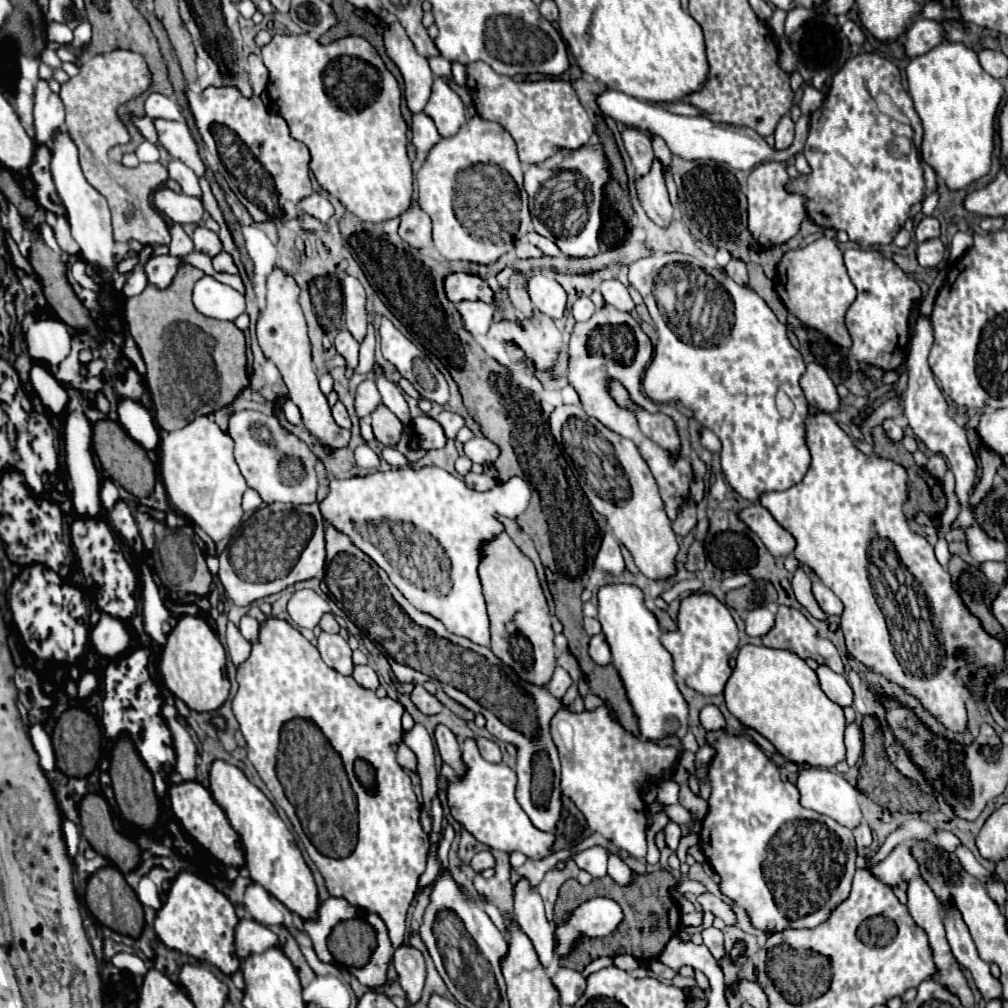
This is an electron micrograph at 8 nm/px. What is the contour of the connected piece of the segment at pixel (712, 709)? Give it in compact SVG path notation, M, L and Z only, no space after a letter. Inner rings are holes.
M705 706L701 710L701 724L707 732L713 730L723 730L725 728L725 718L717 706Z

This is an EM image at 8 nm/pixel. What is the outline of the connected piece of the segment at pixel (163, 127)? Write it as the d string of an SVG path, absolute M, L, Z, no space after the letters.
M155 120L155 128L159 134L159 144L171 154L173 160L187 164L199 178L207 176L207 168L199 156L197 142L193 140L189 126L185 122Z

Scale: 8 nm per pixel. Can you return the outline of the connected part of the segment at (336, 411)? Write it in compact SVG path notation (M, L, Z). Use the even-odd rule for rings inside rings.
M337 402L331 410L333 410L333 418L335 418L335 422L337 422L339 426L343 426L343 428L351 428L351 422L349 422L347 410L345 410L345 406L343 406L341 402Z

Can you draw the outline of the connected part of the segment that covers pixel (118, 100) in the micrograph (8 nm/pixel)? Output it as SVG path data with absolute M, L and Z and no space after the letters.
M113 50L113 54L91 56L83 62L81 72L61 84L61 100L65 106L65 126L79 150L79 162L87 182L97 188L107 202L131 202L131 210L121 214L113 208L113 234L115 240L127 244L131 238L141 244L169 244L171 234L163 214L155 208L151 196L165 186L167 168L161 164L139 164L137 168L125 168L113 162L107 152L117 144L131 140L125 124L119 120L117 108L127 100L133 100L151 88L151 72L145 60L131 50Z

